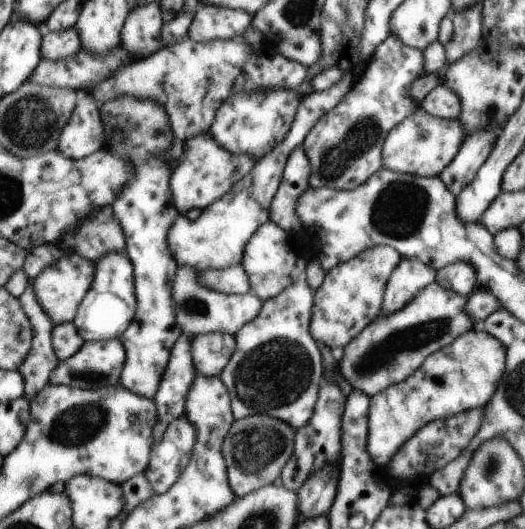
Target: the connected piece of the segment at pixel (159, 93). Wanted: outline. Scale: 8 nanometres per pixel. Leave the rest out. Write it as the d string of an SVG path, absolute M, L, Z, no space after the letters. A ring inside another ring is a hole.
M186 36L150 57L120 66L115 74L101 79L98 85L83 93L90 93L98 105L122 96L159 103L168 113L176 139L190 139L208 133L218 108L233 93L234 80L242 73L251 53L242 36L207 42L195 42Z

